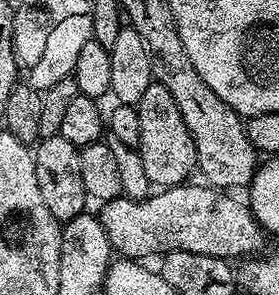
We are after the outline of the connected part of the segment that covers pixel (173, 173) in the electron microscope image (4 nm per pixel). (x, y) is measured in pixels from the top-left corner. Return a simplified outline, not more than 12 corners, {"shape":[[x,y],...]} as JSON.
{"shape":[[165,86],[137,105],[137,149],[149,182],[182,184],[196,171],[195,147]]}

